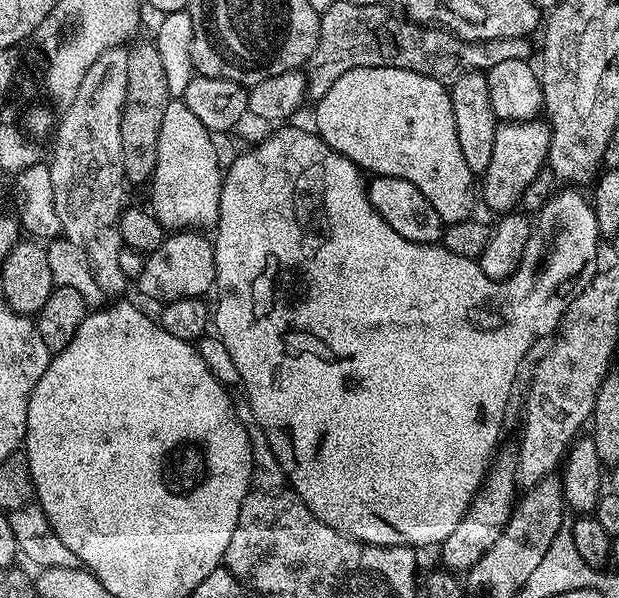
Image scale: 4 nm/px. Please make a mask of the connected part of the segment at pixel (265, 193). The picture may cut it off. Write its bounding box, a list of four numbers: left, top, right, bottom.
[212,126,600,550]

